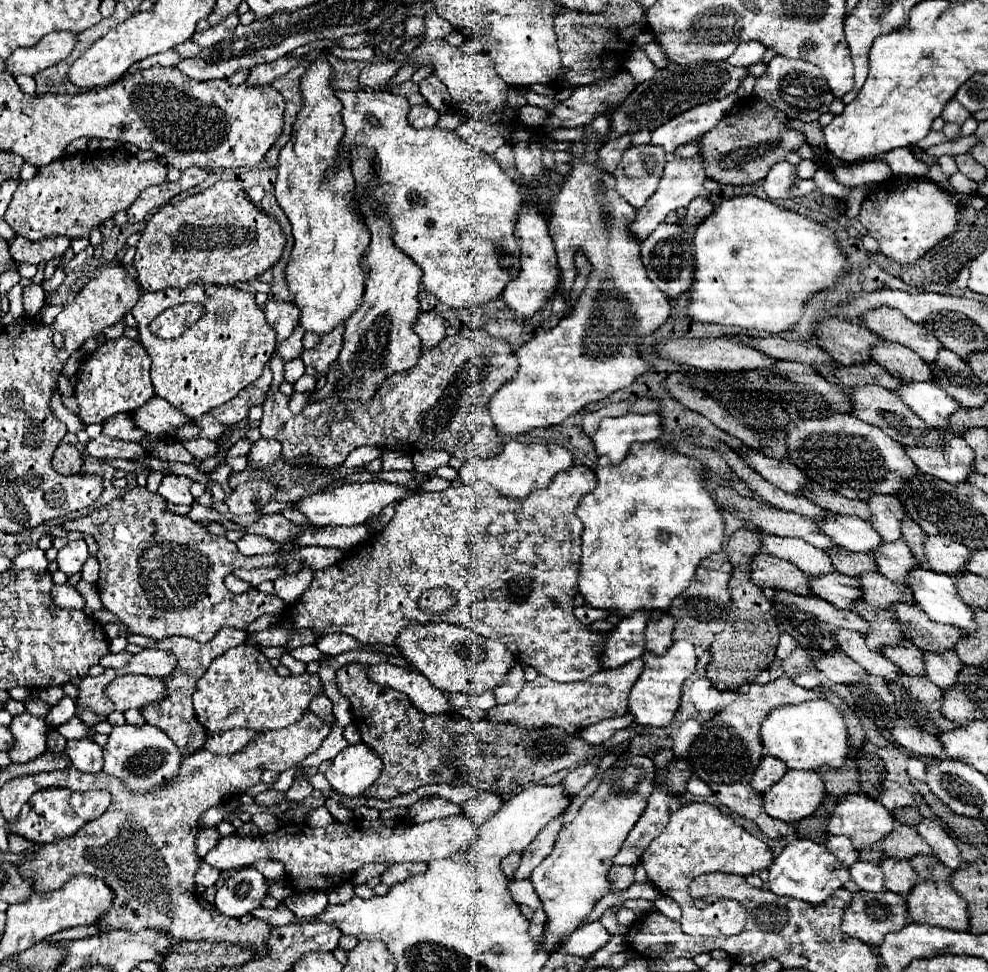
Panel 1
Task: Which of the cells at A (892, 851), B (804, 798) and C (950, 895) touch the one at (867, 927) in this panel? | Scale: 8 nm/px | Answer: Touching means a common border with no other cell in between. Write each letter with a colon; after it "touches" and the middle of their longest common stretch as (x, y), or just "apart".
A: apart
B: apart
C: touches (907, 909)

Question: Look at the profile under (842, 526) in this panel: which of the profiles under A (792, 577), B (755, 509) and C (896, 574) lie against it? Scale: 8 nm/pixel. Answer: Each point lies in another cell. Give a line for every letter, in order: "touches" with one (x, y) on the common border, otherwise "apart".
A: apart
B: touches (826, 534)
C: touches (878, 548)

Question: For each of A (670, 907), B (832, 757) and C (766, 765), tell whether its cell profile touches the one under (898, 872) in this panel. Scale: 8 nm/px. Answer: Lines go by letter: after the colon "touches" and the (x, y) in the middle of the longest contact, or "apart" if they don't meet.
A: apart
B: apart
C: apart

